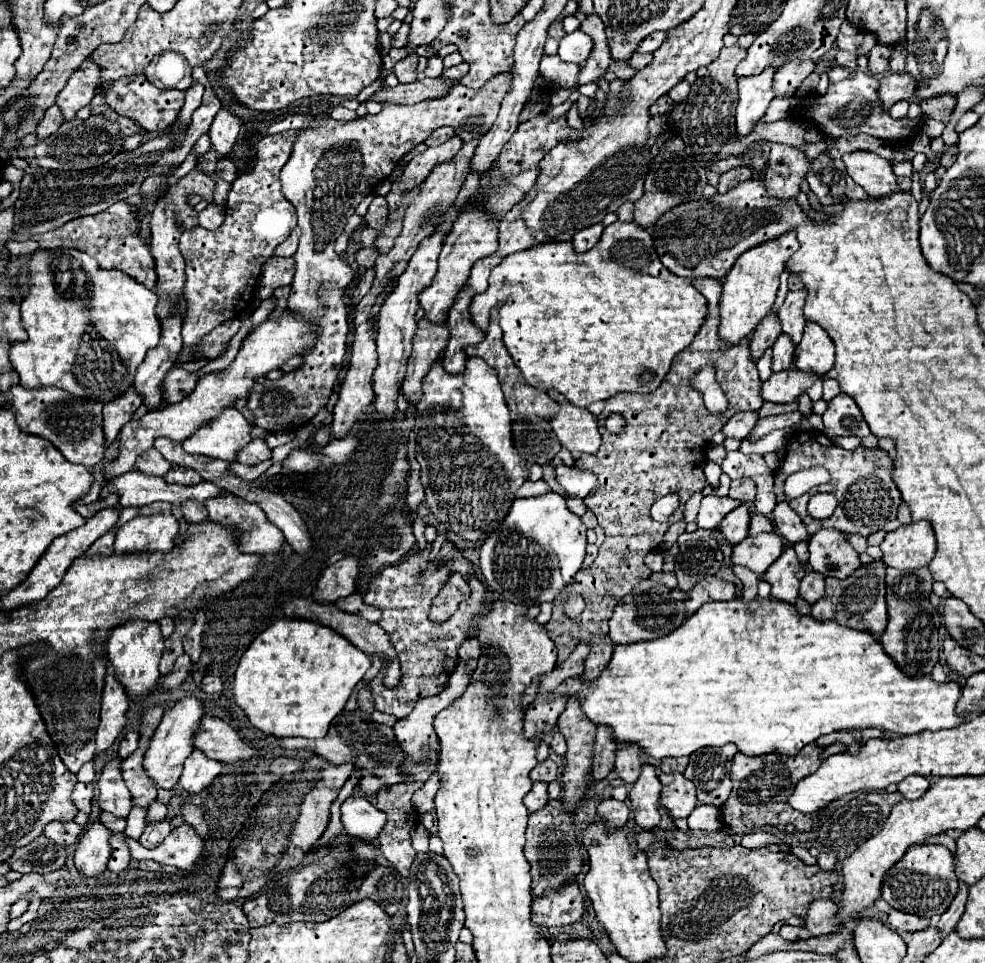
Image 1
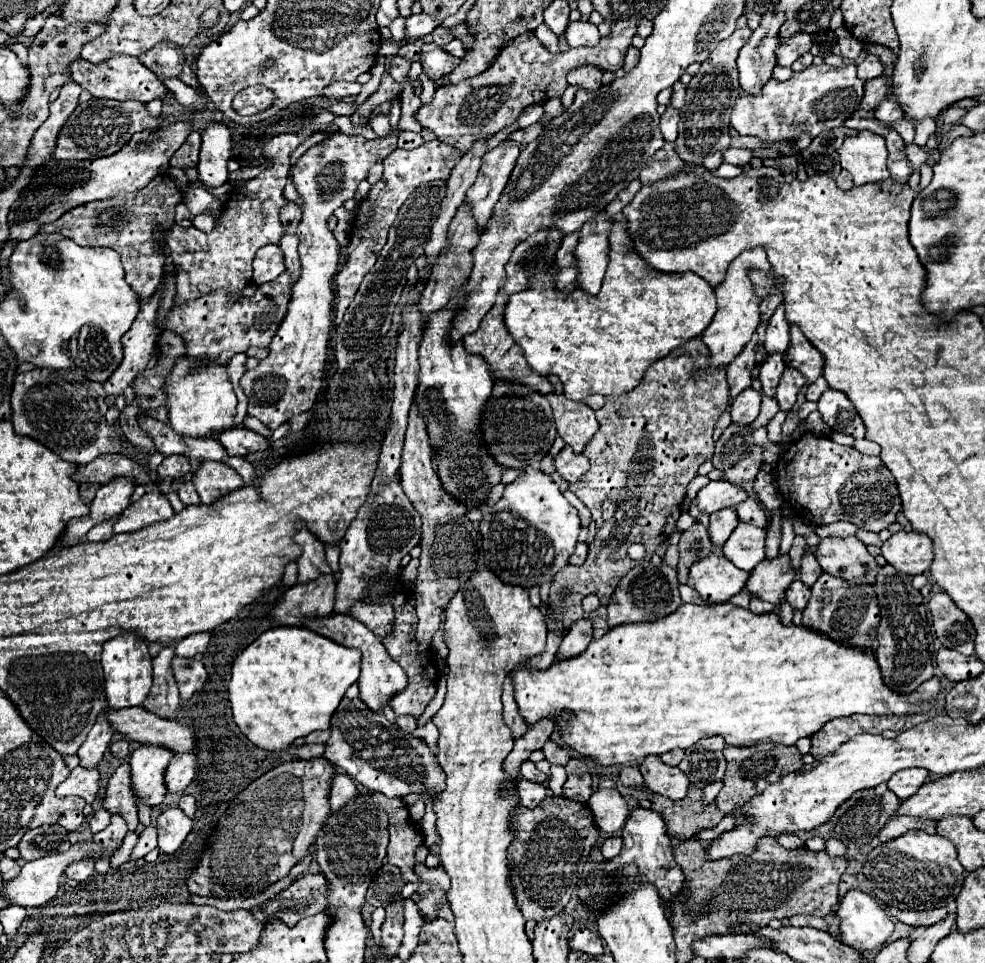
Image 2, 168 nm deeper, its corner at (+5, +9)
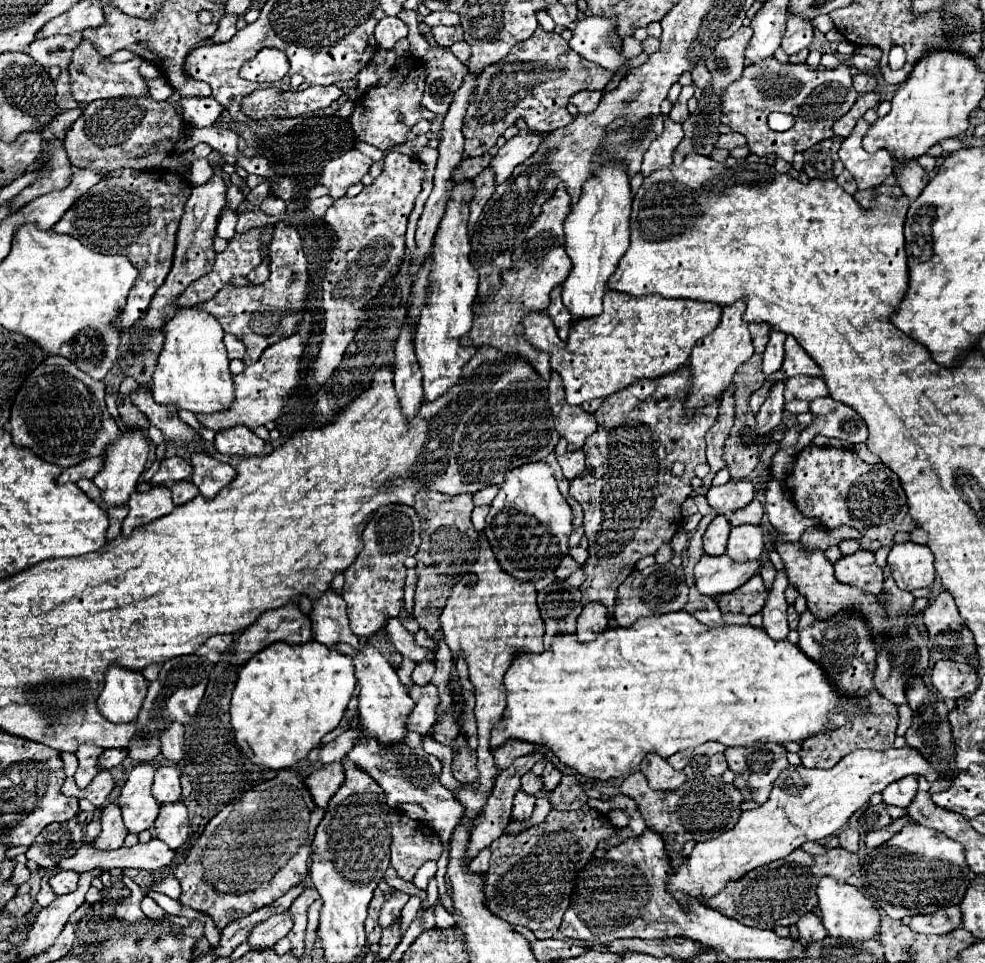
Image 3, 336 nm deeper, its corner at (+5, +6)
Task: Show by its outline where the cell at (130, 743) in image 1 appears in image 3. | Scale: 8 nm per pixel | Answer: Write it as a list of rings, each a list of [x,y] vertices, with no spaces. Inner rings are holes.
[[[105,749],[101,753],[101,757],[99,757],[99,767],[101,769],[117,767],[125,757],[127,757],[127,751],[125,749]]]

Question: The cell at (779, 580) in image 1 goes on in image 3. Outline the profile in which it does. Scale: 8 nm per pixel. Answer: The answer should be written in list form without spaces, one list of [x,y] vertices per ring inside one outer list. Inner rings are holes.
[[[755,575],[745,585],[741,585],[737,591],[715,597],[715,603],[719,605],[721,613],[755,615],[763,609],[765,599],[767,599],[767,589],[763,587],[763,579],[761,575]]]

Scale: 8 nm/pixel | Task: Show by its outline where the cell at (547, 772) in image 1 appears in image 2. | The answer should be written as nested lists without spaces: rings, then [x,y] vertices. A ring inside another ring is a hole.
[[[527,760],[527,762],[521,764],[521,776],[527,778],[527,780],[531,780],[531,782],[547,782],[547,774],[543,774],[541,770],[537,770],[535,762],[531,762],[531,760]]]

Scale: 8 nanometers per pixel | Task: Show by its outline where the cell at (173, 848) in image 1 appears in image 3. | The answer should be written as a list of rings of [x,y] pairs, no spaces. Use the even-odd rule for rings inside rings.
[[[167,803],[161,805],[159,817],[153,825],[155,837],[167,843],[173,849],[179,849],[189,837],[189,815],[185,803]]]

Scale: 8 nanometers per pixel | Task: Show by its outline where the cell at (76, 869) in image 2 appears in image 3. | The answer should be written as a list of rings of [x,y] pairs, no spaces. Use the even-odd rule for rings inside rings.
[[[65,873],[65,875],[53,875],[49,879],[49,885],[53,889],[55,895],[65,895],[65,893],[71,893],[77,889],[77,879],[79,879],[79,873]]]

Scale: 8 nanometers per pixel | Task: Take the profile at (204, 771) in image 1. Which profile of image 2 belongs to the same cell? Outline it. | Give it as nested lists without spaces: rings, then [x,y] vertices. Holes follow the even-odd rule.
[[[185,752],[185,754],[175,754],[173,760],[169,762],[169,768],[165,772],[165,784],[169,792],[183,792],[199,772],[199,758],[197,754]]]

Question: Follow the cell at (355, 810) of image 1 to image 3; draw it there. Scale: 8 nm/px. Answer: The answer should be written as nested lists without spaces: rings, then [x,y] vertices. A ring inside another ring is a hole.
[[[329,763],[317,771],[313,771],[307,779],[305,779],[305,785],[313,797],[313,801],[319,805],[319,807],[327,807],[329,799],[333,797],[333,793],[337,791],[337,787],[341,787],[343,783],[343,767],[341,763]]]

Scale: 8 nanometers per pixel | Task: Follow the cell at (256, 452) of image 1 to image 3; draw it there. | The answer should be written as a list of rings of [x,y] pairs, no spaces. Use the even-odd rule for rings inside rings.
[[[237,425],[233,429],[223,429],[215,435],[215,449],[225,455],[261,455],[265,441],[259,439],[251,429],[245,425]]]

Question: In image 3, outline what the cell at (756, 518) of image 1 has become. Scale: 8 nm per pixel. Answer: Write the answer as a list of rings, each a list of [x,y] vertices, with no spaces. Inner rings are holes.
[[[753,499],[747,507],[743,509],[737,509],[729,515],[729,523],[731,525],[743,525],[743,523],[751,523],[751,525],[759,525],[761,523],[761,517],[763,517],[763,505]]]

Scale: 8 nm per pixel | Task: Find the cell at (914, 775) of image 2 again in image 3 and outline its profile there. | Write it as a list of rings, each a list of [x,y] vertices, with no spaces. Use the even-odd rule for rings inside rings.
[[[909,775],[907,779],[899,779],[897,783],[891,783],[881,795],[883,795],[883,803],[887,805],[909,807],[915,793],[917,793],[917,777]]]

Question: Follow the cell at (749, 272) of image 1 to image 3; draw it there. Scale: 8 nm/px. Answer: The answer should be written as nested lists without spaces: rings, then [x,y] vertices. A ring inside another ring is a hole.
[[[737,301],[735,305],[723,307],[723,317],[717,329],[711,335],[699,339],[697,345],[693,347],[693,353],[689,359],[689,369],[693,377],[691,377],[691,387],[687,391],[687,401],[685,401],[685,411],[689,415],[697,415],[705,405],[715,403],[721,397],[721,393],[727,391],[727,387],[731,385],[731,379],[737,367],[753,355],[753,343],[751,343],[747,323],[743,321],[743,311],[745,311],[745,303],[741,301]]]

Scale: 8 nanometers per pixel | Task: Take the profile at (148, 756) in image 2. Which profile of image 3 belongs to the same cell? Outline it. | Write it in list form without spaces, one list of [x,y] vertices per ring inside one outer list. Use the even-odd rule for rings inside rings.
[[[147,763],[137,765],[129,773],[129,779],[121,789],[119,807],[123,813],[123,823],[129,829],[129,833],[141,833],[145,829],[151,829],[159,815],[159,803],[151,795],[153,775],[155,775],[153,765]]]

